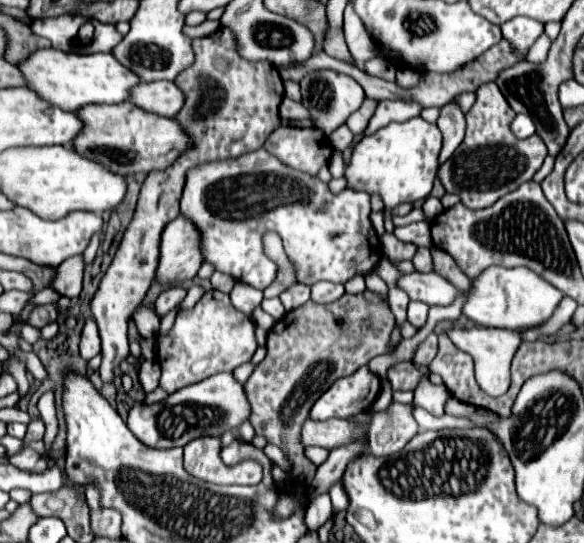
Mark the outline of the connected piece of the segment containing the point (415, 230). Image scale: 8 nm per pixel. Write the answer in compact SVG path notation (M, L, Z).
M412 222L408 226L394 228L394 236L400 238L402 242L412 242L416 246L432 246L428 222Z

